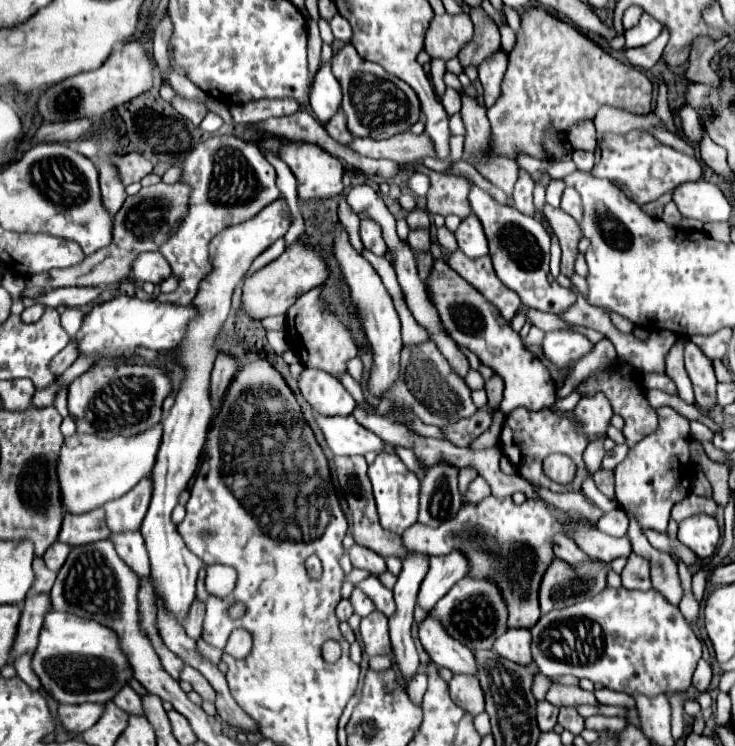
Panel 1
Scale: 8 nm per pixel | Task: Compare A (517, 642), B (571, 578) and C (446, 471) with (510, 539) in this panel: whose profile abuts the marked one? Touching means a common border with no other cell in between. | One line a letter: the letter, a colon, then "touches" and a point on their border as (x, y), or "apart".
A: touches (519, 627)
B: touches (539, 586)
C: touches (442, 522)

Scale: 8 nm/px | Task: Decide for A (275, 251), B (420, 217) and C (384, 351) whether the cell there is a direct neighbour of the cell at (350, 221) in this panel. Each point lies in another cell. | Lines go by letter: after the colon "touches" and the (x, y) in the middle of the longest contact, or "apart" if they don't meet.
A: apart
B: apart
C: touches (348, 237)

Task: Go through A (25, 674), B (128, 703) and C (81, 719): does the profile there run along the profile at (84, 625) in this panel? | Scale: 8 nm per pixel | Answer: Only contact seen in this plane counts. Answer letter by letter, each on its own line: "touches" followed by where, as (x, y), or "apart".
A: touches (34, 671)
B: touches (118, 691)
C: touches (82, 703)

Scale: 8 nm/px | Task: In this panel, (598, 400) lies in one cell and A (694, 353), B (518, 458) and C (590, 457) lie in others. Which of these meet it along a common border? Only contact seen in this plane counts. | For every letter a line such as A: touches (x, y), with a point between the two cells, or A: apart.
A: apart
B: touches (580, 426)
C: touches (597, 435)

